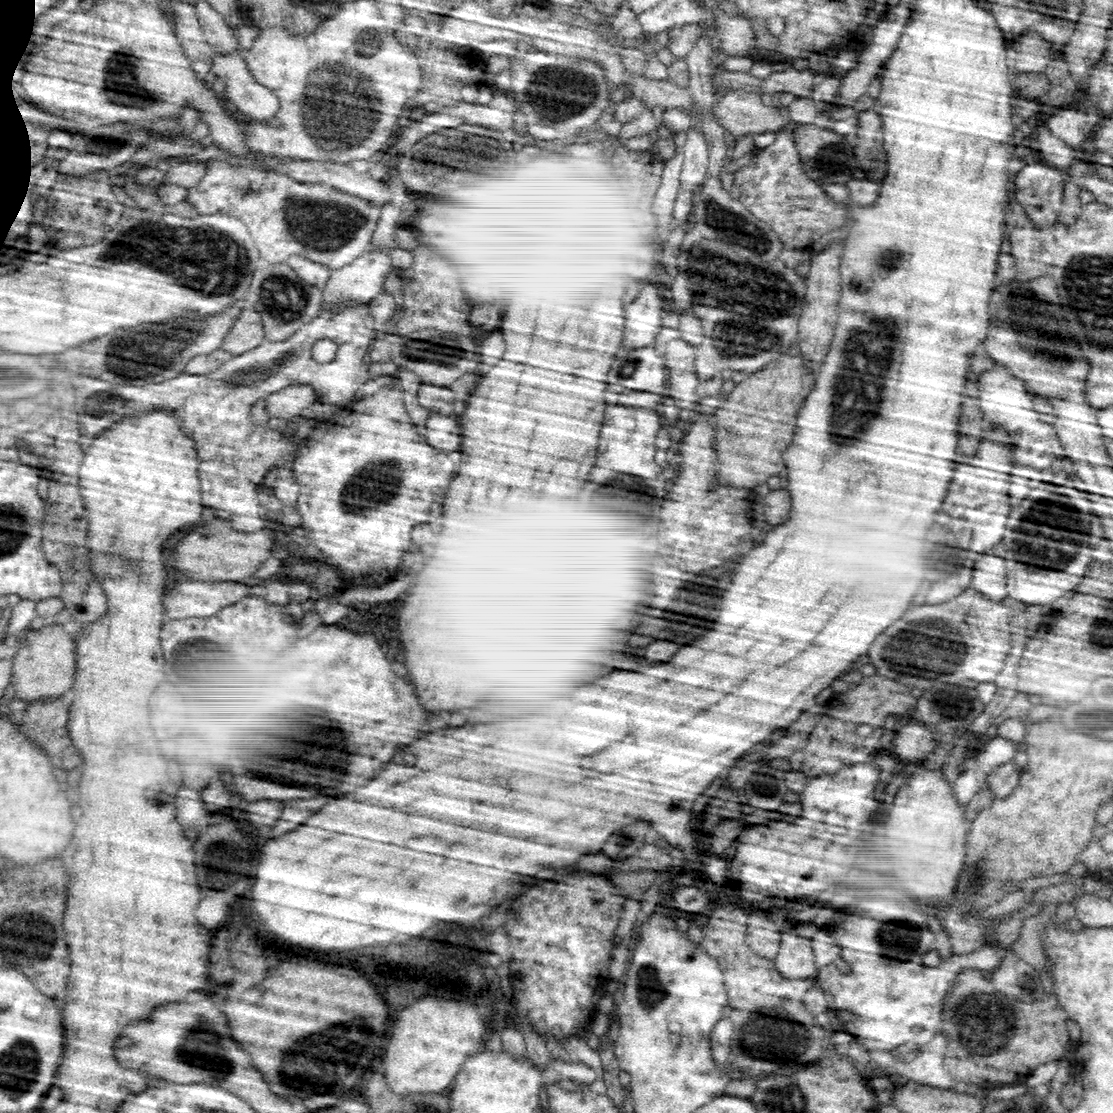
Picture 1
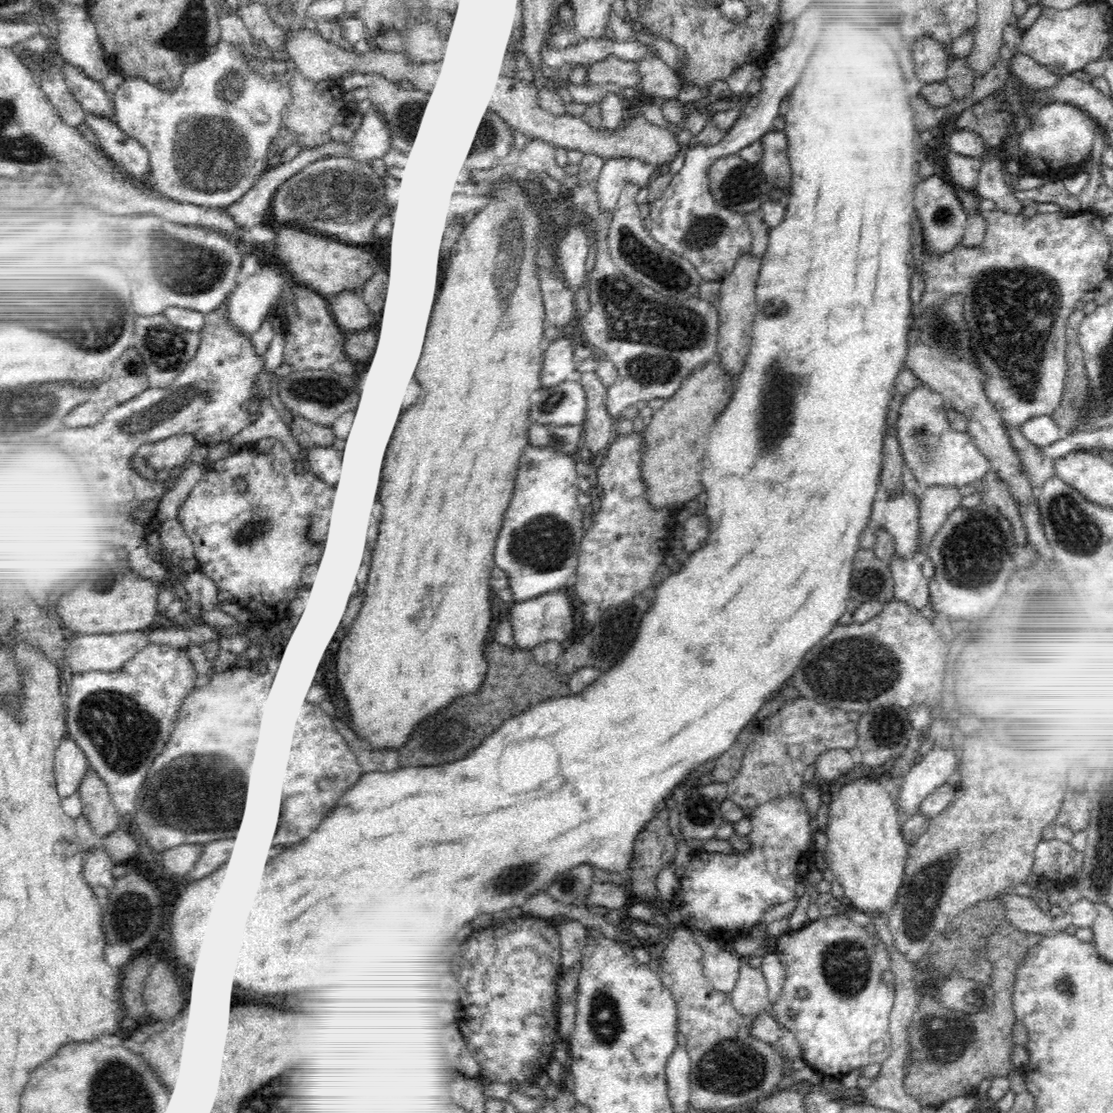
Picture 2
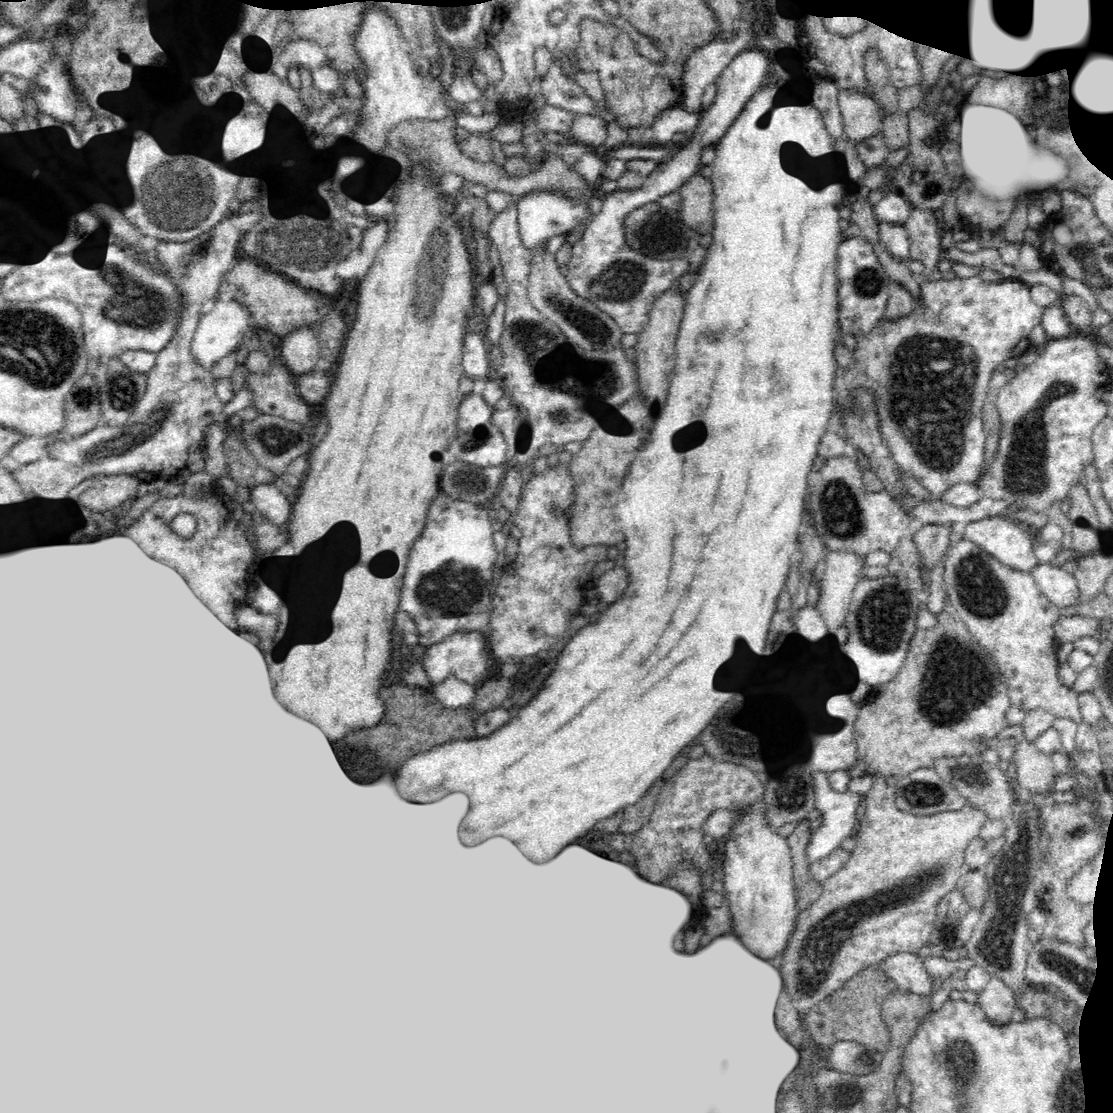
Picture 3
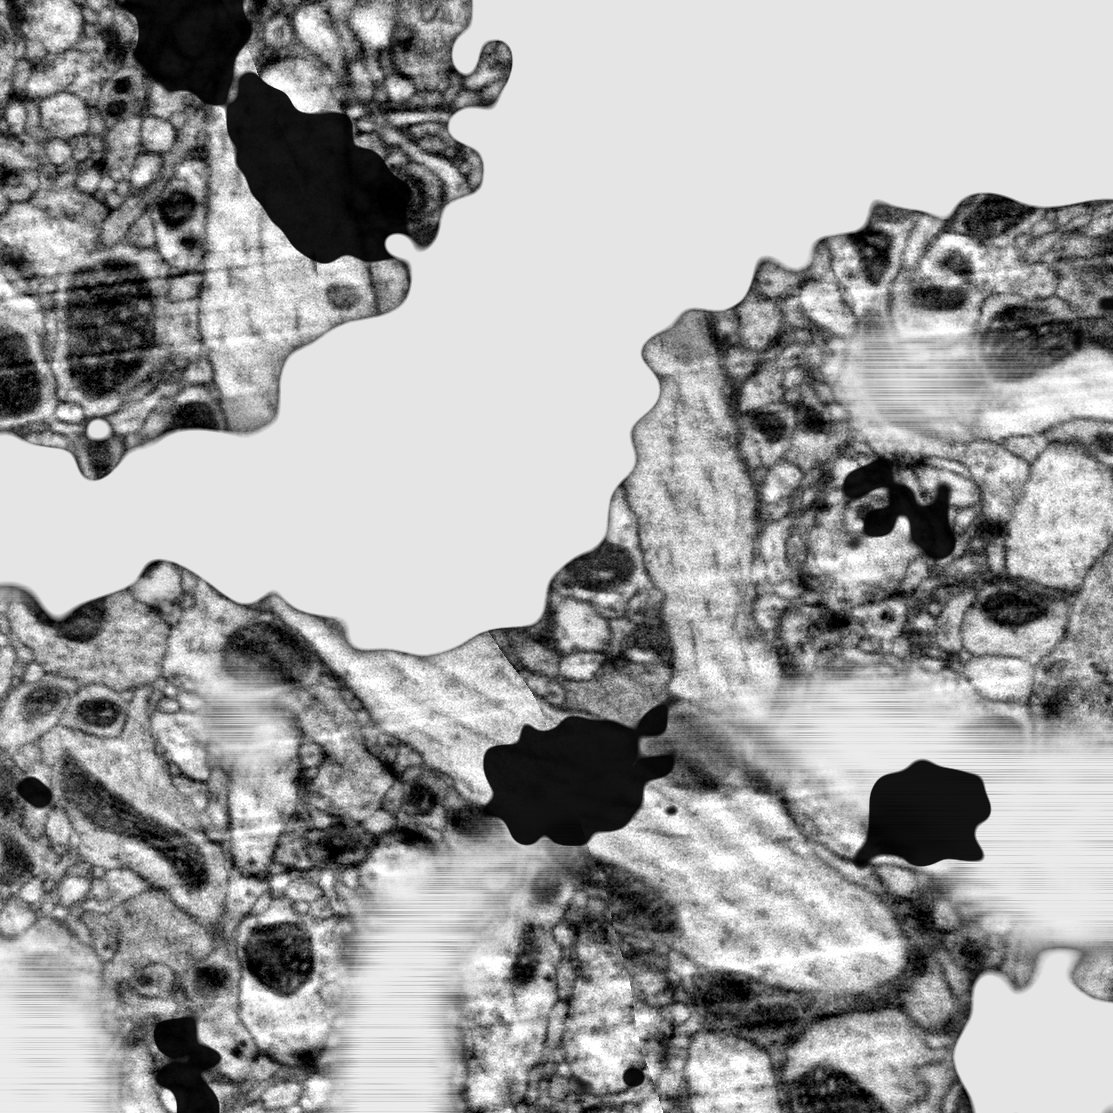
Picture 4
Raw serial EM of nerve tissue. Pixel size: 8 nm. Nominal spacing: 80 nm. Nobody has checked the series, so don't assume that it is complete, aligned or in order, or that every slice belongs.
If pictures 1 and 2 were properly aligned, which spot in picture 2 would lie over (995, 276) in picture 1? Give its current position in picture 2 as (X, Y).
(905, 290)

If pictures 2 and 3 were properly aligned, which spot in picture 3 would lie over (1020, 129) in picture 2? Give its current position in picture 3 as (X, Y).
(949, 192)

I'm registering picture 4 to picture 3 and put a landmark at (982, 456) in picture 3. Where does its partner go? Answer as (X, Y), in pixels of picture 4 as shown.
(54, 370)

